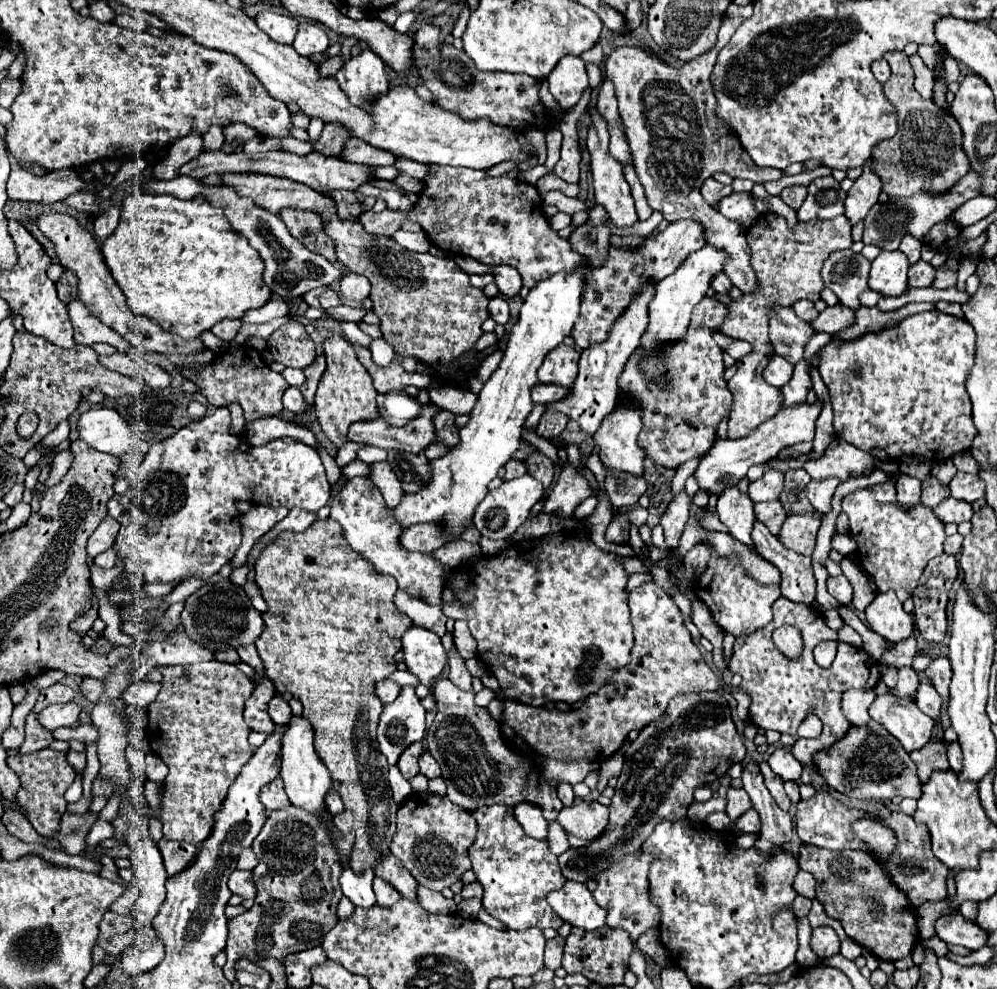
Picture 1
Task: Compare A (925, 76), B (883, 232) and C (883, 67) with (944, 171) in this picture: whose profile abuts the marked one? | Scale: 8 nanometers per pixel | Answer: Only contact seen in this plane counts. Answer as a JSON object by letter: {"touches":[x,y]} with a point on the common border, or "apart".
{"A":{"touches":[913,81]},"B":{"touches":[929,194]},"C":{"touches":[890,70]}}

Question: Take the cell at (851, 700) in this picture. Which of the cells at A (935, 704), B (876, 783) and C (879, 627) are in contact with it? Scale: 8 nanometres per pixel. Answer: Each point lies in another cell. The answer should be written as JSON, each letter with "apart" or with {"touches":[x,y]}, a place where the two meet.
{"A":"apart","B":{"touches":[863,725]},"C":"apart"}

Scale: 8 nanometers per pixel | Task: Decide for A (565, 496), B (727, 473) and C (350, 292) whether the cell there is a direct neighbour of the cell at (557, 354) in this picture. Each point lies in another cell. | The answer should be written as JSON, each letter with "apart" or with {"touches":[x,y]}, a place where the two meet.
{"A":"apart","B":"apart","C":"apart"}

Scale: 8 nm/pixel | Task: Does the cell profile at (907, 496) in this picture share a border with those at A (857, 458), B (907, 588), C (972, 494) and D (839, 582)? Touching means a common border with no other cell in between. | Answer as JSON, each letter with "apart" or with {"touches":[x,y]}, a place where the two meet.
{"A":"apart","B":{"touches":[897,500]},"C":"apart","D":"apart"}

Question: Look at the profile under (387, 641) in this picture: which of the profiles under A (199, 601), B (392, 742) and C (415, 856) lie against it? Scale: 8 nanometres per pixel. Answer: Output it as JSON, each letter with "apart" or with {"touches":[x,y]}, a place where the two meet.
{"A":{"touches":[263,630]},"B":{"touches":[377,740]},"C":{"touches":[395,829]}}

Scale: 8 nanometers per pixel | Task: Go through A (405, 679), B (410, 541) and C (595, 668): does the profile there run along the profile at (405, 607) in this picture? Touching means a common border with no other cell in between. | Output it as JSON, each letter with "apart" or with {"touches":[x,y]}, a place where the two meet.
{"A":"apart","B":"apart","C":{"touches":[443,612]}}

